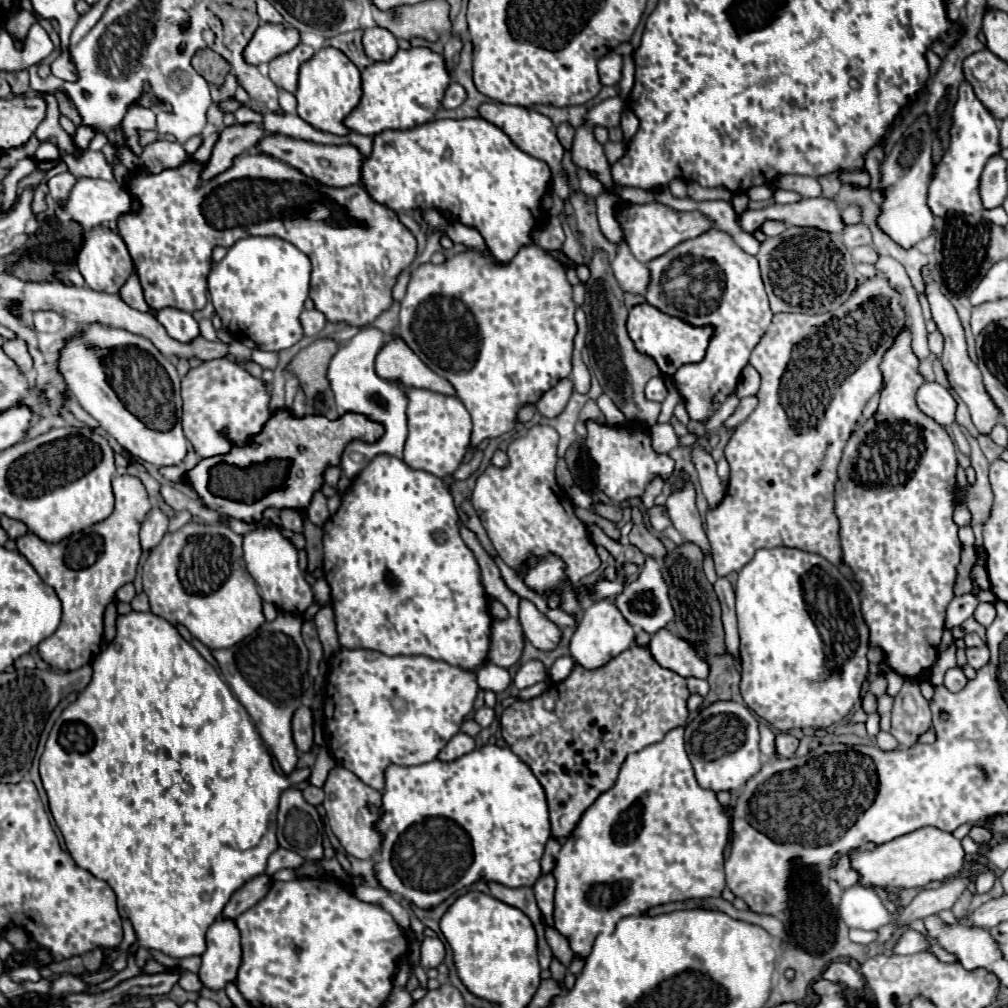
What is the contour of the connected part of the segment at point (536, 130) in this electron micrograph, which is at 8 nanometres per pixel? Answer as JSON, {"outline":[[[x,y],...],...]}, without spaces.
{"outline":[[[490,102],[490,104],[482,104],[480,106],[480,116],[486,118],[488,122],[492,122],[494,126],[498,126],[500,130],[504,130],[508,134],[508,138],[526,154],[538,158],[538,160],[544,160],[550,170],[552,170],[552,190],[562,198],[566,200],[570,196],[570,188],[568,188],[568,180],[566,176],[562,174],[562,156],[564,156],[564,148],[556,136],[556,126],[552,124],[550,118],[534,112],[534,110],[528,110],[528,108],[522,108],[522,106],[508,106],[508,104],[500,104],[500,102]]]}

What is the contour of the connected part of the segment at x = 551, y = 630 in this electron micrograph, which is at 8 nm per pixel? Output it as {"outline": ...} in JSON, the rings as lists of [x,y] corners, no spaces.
{"outline":[[[520,600],[520,622],[524,628],[524,636],[538,650],[554,650],[562,640],[560,628],[550,622],[530,600]]]}

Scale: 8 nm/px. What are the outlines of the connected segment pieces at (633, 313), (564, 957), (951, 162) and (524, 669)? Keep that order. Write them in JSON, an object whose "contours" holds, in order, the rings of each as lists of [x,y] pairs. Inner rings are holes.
{"contours":[[[[644,302],[630,310],[628,334],[634,340],[636,350],[654,358],[660,372],[664,376],[672,378],[680,366],[694,364],[704,358],[708,342],[714,336],[714,328],[686,324],[684,320],[678,320],[676,316],[666,316],[664,312],[658,312],[658,308],[654,308],[652,304]]],[[[542,916],[542,924],[544,924],[544,936],[546,936],[546,940],[548,940],[550,948],[552,948],[552,954],[554,954],[556,958],[560,958],[560,960],[568,966],[568,964],[572,962],[572,958],[574,958],[574,952],[572,952],[568,940],[566,940],[556,928],[548,926],[546,920],[544,920],[544,916]]],[[[964,82],[958,92],[958,102],[952,112],[952,142],[950,148],[944,152],[942,162],[936,164],[934,178],[928,188],[928,206],[934,216],[944,216],[948,210],[974,214],[982,210],[980,200],[980,174],[984,164],[990,156],[1000,152],[1000,138],[998,138],[998,124],[990,110],[976,98],[972,84]]],[[[530,660],[530,662],[524,662],[518,668],[518,672],[514,676],[514,684],[516,684],[518,690],[524,690],[524,688],[528,688],[528,686],[532,686],[536,682],[546,680],[546,678],[548,678],[546,666],[540,660]]]]}

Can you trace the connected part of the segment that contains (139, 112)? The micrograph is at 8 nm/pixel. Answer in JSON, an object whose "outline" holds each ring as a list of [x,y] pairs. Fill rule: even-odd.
{"outline":[[[134,106],[128,110],[128,114],[122,120],[122,130],[128,132],[132,128],[136,130],[152,130],[156,126],[156,112],[152,108],[144,108],[144,106]]]}

